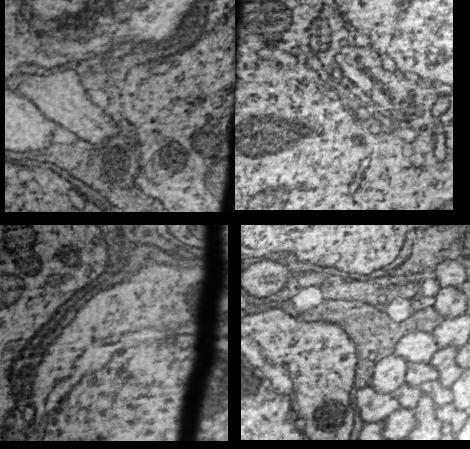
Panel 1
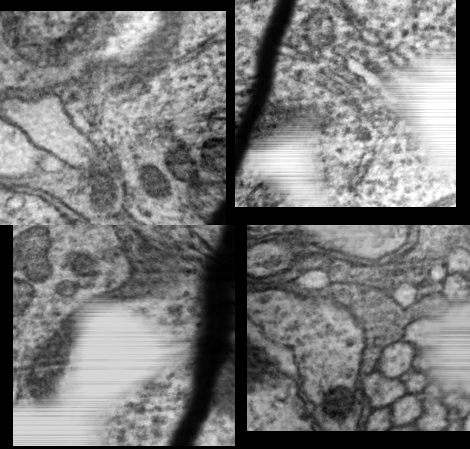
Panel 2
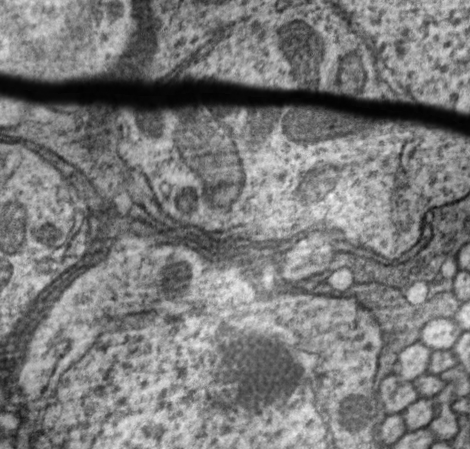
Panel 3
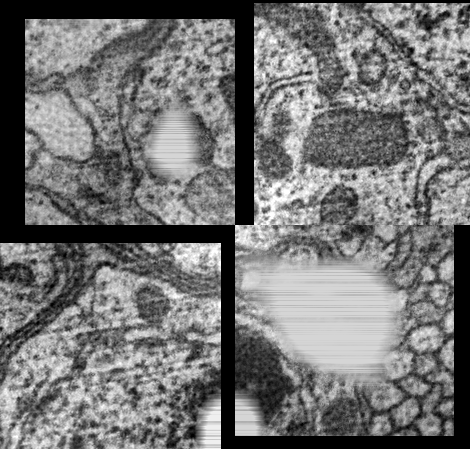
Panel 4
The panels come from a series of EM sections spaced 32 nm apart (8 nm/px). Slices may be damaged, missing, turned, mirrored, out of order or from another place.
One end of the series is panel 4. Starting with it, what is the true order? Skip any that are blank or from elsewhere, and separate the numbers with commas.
4, 3, 2, 1

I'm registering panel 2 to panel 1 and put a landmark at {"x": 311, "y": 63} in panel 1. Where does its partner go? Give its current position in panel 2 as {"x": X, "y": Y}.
{"x": 310, "y": 56}

